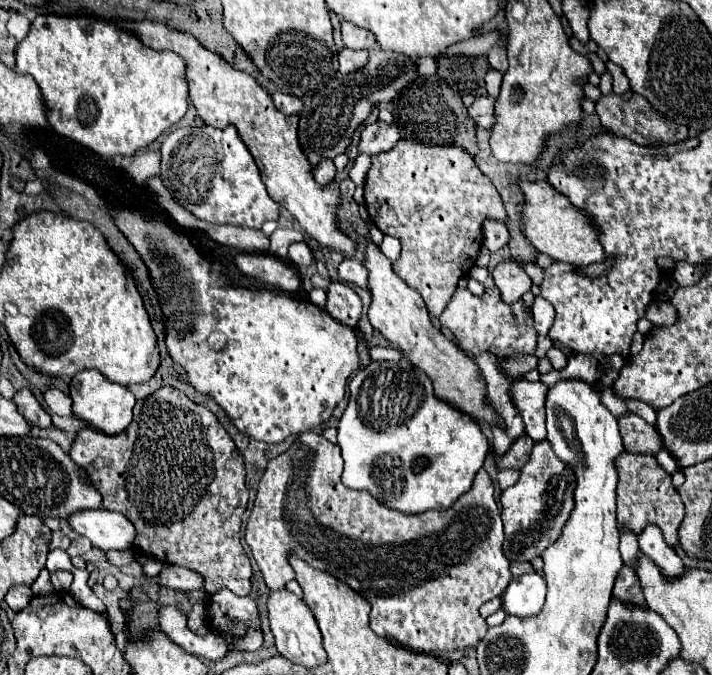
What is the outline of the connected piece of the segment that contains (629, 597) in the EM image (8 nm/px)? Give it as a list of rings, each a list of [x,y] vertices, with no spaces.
[[[623,565],[621,571],[619,571],[619,577],[617,577],[615,587],[613,587],[613,595],[615,595],[617,599],[621,599],[621,601],[645,605],[639,579],[637,579],[635,573],[631,571],[631,567],[627,567],[627,565]]]

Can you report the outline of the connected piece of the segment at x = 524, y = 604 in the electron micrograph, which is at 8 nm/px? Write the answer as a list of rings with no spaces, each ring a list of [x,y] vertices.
[[[529,573],[513,579],[501,599],[509,615],[535,617],[543,609],[545,595],[547,595],[547,583],[543,575]]]

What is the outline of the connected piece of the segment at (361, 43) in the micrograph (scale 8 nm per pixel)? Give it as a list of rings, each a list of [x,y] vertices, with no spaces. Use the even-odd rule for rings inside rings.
[[[349,21],[341,23],[341,37],[345,47],[349,49],[367,49],[371,51],[375,47],[375,35],[371,35],[371,31],[365,31]]]

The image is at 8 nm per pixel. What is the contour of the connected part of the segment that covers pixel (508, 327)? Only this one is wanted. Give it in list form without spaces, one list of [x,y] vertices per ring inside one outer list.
[[[497,287],[487,289],[481,297],[475,297],[469,289],[457,289],[439,321],[455,335],[459,347],[469,355],[491,353],[497,355],[497,359],[511,359],[515,355],[533,355],[537,347],[539,335],[531,311],[521,299],[515,303],[503,303]]]

